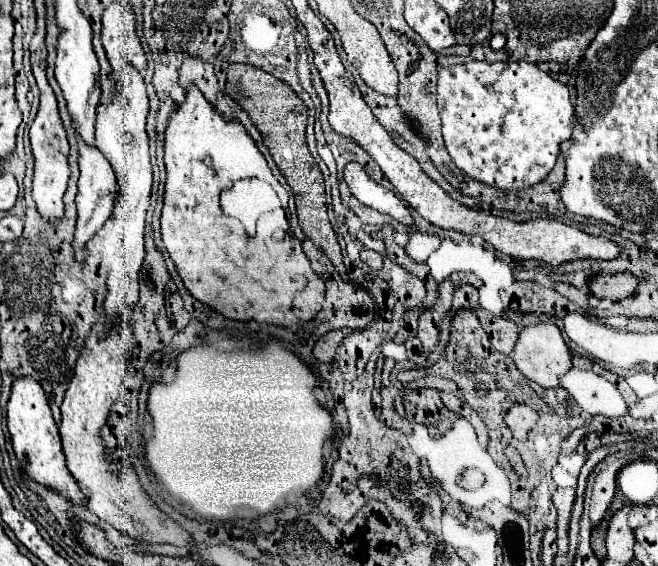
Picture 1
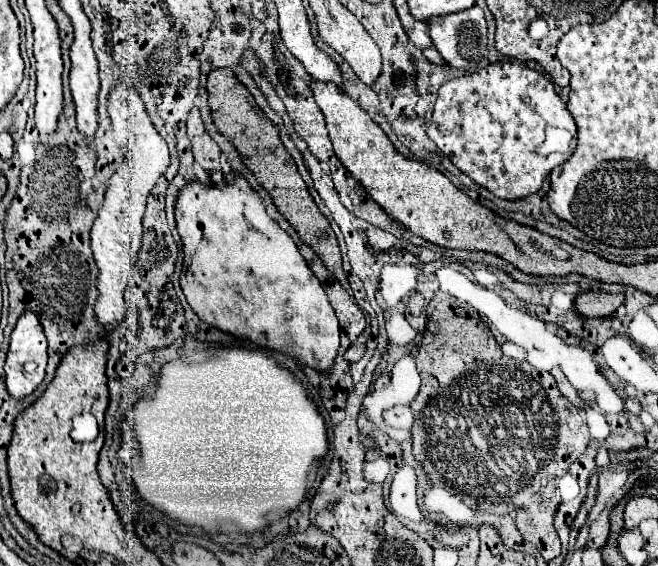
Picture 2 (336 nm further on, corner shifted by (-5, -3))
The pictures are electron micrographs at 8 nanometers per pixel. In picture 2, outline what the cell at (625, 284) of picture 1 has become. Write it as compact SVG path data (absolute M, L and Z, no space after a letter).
M585 292L575 298L575 310L585 318L607 318L623 304L625 294Z

